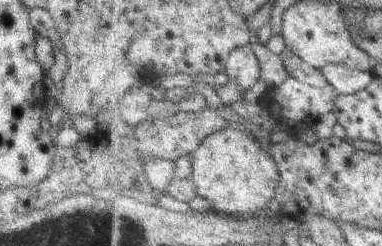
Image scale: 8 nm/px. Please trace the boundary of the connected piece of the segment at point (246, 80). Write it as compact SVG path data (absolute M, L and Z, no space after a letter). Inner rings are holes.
M250 45L238 48L230 56L226 73L231 83L250 89L260 79L260 61Z

